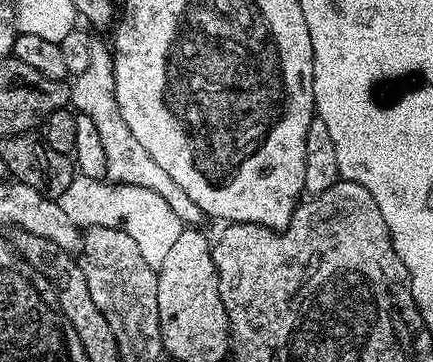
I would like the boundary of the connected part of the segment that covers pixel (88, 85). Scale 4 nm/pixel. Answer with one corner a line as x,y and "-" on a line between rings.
94,37
91,41
91,54
87,69
83,73
72,76
69,87
69,102
72,110
77,115
86,115
95,125
95,133
99,133
99,141
103,143
103,153
107,157
107,173
105,179
111,183
122,183
123,185
139,185
143,189
151,189
151,193
159,193
167,205
175,212
175,217
181,219
185,225
201,225
206,222
207,217
167,172
159,169
156,161
151,161
151,153
135,141
131,129
127,129
127,121
123,121
123,113
119,113
119,105
115,101
115,69
113,68
113,53
100,37

